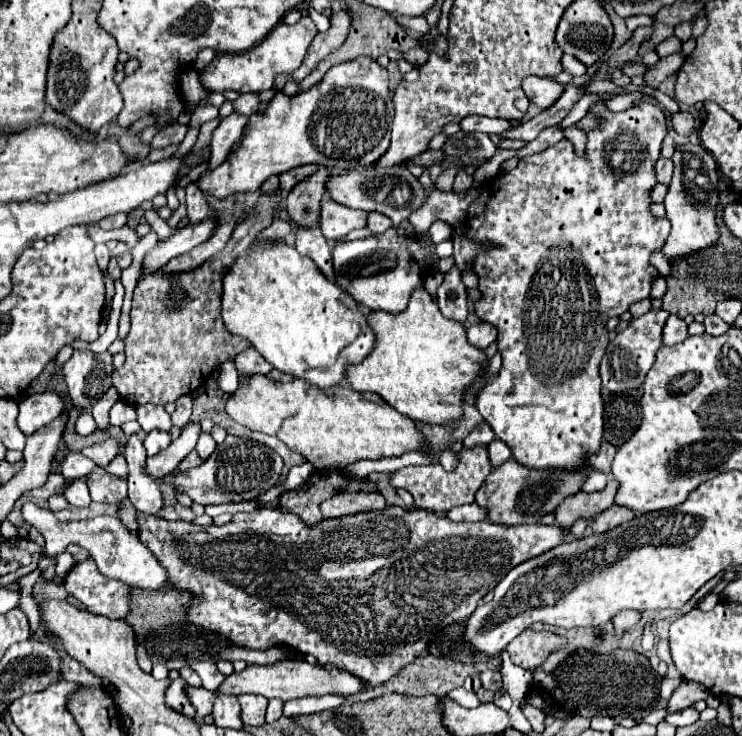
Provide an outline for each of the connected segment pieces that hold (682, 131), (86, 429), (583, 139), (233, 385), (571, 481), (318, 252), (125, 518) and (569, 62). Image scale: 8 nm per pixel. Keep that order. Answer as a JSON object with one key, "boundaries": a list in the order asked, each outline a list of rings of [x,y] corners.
{"boundaries":[[[[679,111],[673,115],[673,129],[679,133],[679,135],[691,135],[695,131],[695,119],[689,111]]],[[[83,413],[83,415],[77,419],[77,423],[75,423],[75,431],[77,431],[77,435],[87,437],[87,435],[91,435],[91,433],[97,431],[97,423],[95,423],[95,419],[93,419],[89,413]]],[[[572,125],[563,131],[564,137],[572,142],[577,155],[583,156],[586,153],[587,137],[576,125]]],[[[225,361],[225,365],[221,365],[221,375],[217,377],[217,387],[223,393],[233,393],[239,385],[237,385],[237,369],[233,361]]],[[[603,443],[601,451],[597,455],[589,455],[589,467],[585,473],[577,471],[577,473],[569,473],[569,475],[565,471],[555,473],[555,471],[527,469],[527,467],[521,467],[517,461],[509,459],[501,467],[495,467],[489,473],[489,477],[485,479],[485,485],[481,485],[481,489],[477,491],[475,503],[481,505],[483,509],[487,509],[487,519],[497,525],[511,527],[511,525],[521,525],[521,523],[537,523],[543,515],[553,513],[565,497],[577,493],[581,489],[583,481],[587,479],[589,471],[599,469],[599,471],[609,473],[615,451],[617,449],[611,443]]],[[[313,225],[309,229],[297,229],[295,249],[301,255],[311,257],[315,261],[315,265],[325,273],[325,277],[331,279],[331,281],[335,281],[333,263],[331,263],[331,245],[323,237],[323,233],[321,233],[321,229],[317,225]]],[[[125,501],[125,503],[121,503],[119,505],[121,507],[121,515],[119,515],[119,519],[123,521],[123,525],[129,529],[129,531],[133,531],[133,533],[137,533],[137,521],[135,521],[135,515],[137,515],[137,511],[131,507],[131,503],[129,501]]],[[[563,55],[561,65],[563,65],[563,71],[573,77],[583,77],[587,73],[587,67],[579,59],[575,59],[573,55]]]]}

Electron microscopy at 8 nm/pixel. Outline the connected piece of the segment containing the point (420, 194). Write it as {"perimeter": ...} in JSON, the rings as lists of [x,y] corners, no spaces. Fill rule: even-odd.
{"perimeter":[[[375,167],[375,169],[351,169],[345,171],[343,175],[329,177],[327,189],[331,191],[333,201],[353,207],[353,209],[363,209],[363,211],[377,211],[387,215],[395,227],[399,227],[415,209],[419,209],[425,203],[425,189],[419,183],[419,179],[405,167]]]}

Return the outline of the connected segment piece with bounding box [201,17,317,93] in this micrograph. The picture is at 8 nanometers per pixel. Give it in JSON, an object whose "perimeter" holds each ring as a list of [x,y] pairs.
{"perimeter":[[[301,17],[301,21],[295,25],[279,23],[265,37],[265,41],[255,45],[253,49],[249,49],[245,53],[215,55],[211,65],[201,73],[201,83],[211,93],[227,91],[227,89],[233,89],[237,93],[257,93],[263,89],[273,89],[273,79],[277,73],[291,73],[301,65],[301,61],[307,53],[307,47],[315,35],[317,35],[317,27],[311,21],[311,17]]]}

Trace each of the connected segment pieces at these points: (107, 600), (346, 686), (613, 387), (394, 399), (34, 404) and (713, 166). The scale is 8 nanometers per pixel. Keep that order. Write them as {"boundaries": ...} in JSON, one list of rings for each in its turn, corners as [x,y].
{"boundaries":[[[[91,559],[75,565],[69,571],[65,577],[65,589],[95,615],[121,619],[129,613],[131,589],[121,581],[103,577]]],[[[283,661],[273,665],[247,665],[241,673],[231,673],[222,683],[219,691],[229,695],[255,694],[263,695],[267,699],[299,699],[307,695],[353,695],[363,689],[363,683],[349,675],[339,671],[333,665],[309,665],[307,661]]],[[[651,309],[643,317],[633,319],[627,329],[617,333],[617,337],[607,345],[605,357],[601,359],[599,373],[603,379],[603,387],[607,387],[611,393],[627,393],[629,389],[643,385],[647,371],[653,367],[655,353],[663,345],[661,331],[663,331],[667,317],[669,313],[665,309]]],[[[419,287],[413,291],[407,309],[399,315],[373,311],[367,315],[377,335],[375,349],[359,365],[347,369],[347,381],[355,391],[373,391],[405,417],[429,425],[447,425],[463,417],[465,395],[469,387],[483,377],[489,363],[483,349],[467,343],[461,323],[445,319],[431,299]]],[[[47,391],[47,393],[35,393],[29,395],[19,403],[19,429],[25,435],[33,435],[37,429],[45,427],[49,421],[53,421],[61,411],[65,409],[65,403],[59,393]]],[[[685,143],[675,145],[673,153],[673,179],[669,183],[669,191],[665,195],[667,219],[671,221],[671,233],[663,245],[663,253],[669,261],[677,257],[685,257],[693,251],[705,249],[717,243],[717,225],[715,225],[715,205],[717,205],[717,163],[713,155],[701,143]]]]}

